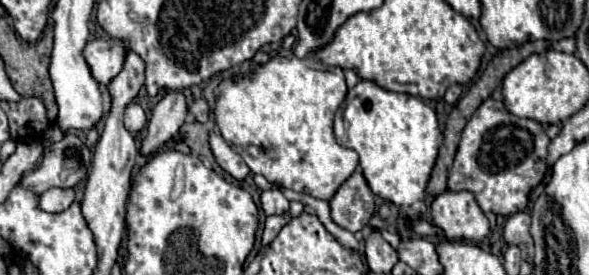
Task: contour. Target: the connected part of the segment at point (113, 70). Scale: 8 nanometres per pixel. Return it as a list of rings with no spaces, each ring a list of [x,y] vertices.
[[[107,36],[107,38],[97,38],[87,44],[85,60],[95,80],[107,86],[123,70],[123,64],[129,52],[131,48],[127,42]]]

